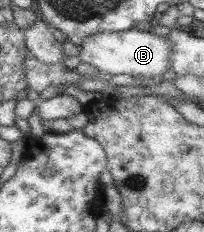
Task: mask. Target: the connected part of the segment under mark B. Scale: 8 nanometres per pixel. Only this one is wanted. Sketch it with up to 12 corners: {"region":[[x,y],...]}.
{"region":[[98,32],[78,58],[102,74],[135,78],[170,69],[165,37]]}

